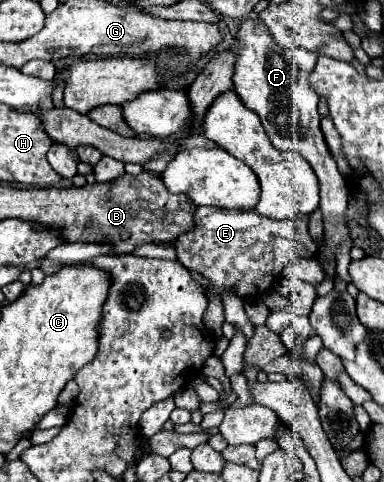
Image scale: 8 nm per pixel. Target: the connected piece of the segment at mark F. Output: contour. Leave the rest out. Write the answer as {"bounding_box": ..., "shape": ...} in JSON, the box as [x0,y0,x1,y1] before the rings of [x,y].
{"bounding_box":[233,19,349,265],"shape":[[[259,19],[243,21],[235,41],[239,59],[235,63],[233,87],[243,103],[261,117],[263,129],[269,135],[275,149],[295,151],[303,155],[313,167],[319,189],[321,189],[321,213],[325,223],[325,245],[321,247],[317,259],[321,265],[335,261],[337,249],[343,241],[349,239],[349,229],[345,221],[345,211],[349,205],[349,189],[343,175],[337,169],[337,163],[327,147],[323,131],[319,127],[319,95],[307,83],[307,77],[315,69],[317,55],[307,49],[285,49],[273,41],[267,33],[267,27]]]}

